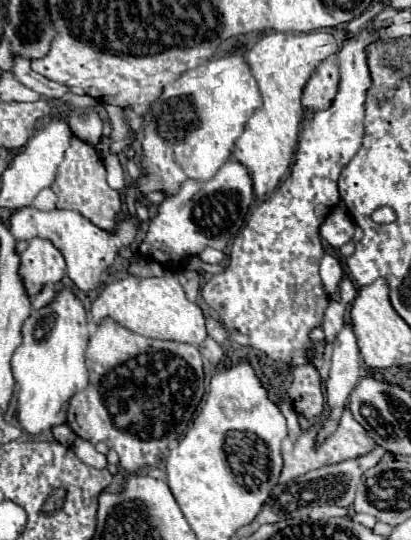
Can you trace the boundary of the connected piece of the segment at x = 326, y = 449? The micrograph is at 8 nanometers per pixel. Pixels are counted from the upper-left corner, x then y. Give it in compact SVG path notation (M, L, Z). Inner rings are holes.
M349 404L343 410L343 416L341 416L339 424L337 424L337 430L331 436L327 436L321 444L317 444L317 440L315 440L319 430L321 430L321 424L311 426L309 430L305 430L297 438L297 442L295 442L291 452L283 452L283 470L281 470L281 476L279 476L281 484L289 482L289 480L293 480L297 476L307 474L309 470L321 468L325 464L337 464L337 462L343 462L343 460L349 460L349 458L363 456L363 454L367 454L367 452L371 452L375 448L375 440L371 440L371 436L367 436L367 430L353 418L353 414L349 410Z

